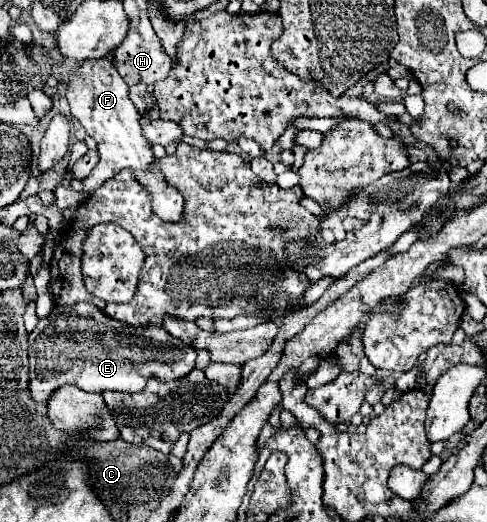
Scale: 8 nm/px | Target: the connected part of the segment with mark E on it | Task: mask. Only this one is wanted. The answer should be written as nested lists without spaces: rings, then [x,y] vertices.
[[[84,302],[66,308],[54,308],[46,318],[38,320],[34,332],[28,336],[28,358],[30,358],[30,396],[36,402],[48,402],[52,392],[60,386],[76,386],[84,392],[104,392],[104,390],[120,390],[120,392],[140,392],[150,378],[160,382],[170,382],[186,376],[196,362],[196,350],[172,338],[162,326],[146,326],[132,328],[122,322],[110,320],[106,314],[98,312],[96,306]]]

